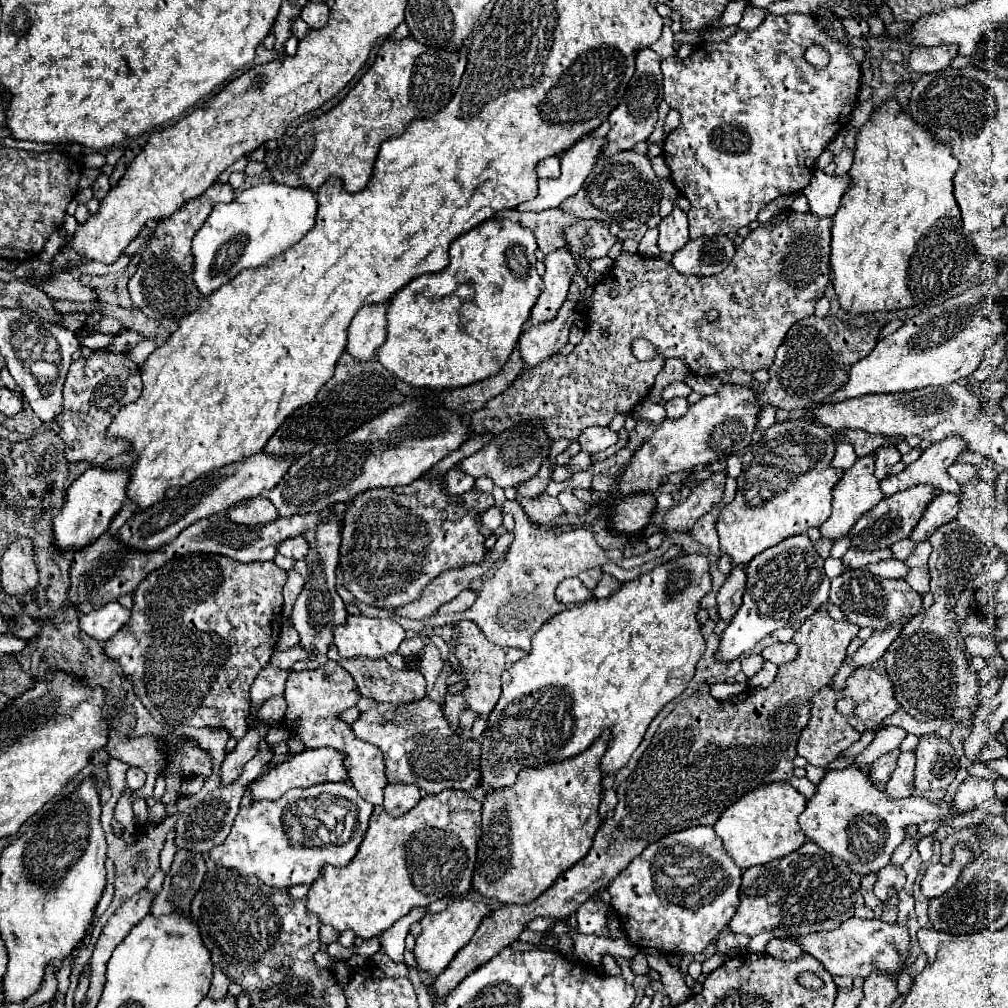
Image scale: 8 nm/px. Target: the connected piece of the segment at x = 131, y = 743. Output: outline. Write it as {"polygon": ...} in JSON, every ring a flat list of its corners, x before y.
{"polygon":[[110,732,110,740,106,744,106,750,110,756,124,760,130,766,140,766,146,774,148,780,146,784,132,792,132,800,136,798,150,798,152,788,156,782,156,774,164,764,164,754,160,750,160,740,158,736,142,736,142,738,122,738,118,732]]}

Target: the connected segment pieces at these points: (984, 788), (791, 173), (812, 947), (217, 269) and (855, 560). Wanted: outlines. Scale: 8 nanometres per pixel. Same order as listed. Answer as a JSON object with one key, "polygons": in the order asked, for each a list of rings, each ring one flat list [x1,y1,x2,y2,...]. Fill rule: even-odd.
{"polygons":[[[968,778,960,784,960,788,952,800,952,806,964,814,964,812,978,808,992,796,994,796,994,782,988,782,984,778]],[[784,14,784,16,766,16,764,22,750,32,738,30,734,36,730,36,726,42,702,42,696,46,696,50,688,56,688,58,678,58,678,56,670,56,662,60,662,76,664,76,664,100,670,104,670,108,680,112,680,124,678,128,674,128,662,146,662,154,664,160,672,172,672,182,674,186,690,200,690,212,688,212,688,220,690,220,690,238,700,238,700,236,714,236,714,234,730,234,730,232,738,232,742,226,748,226,752,220,756,220,758,212,772,200,776,200,778,196,786,196,786,194,796,194,800,190,804,190,812,178,812,174,816,172,816,160,822,154,822,150,828,146,830,140,836,138,836,134,848,126,850,114,856,106,856,98,858,98,858,90,860,90,860,66,848,56,846,48,840,46,838,42,830,40,824,32,818,30,816,26,816,18,808,16,808,14],[810,44,820,44,830,52,830,64,822,70,814,68,812,64,808,64,804,60,804,52]],[[850,918,840,928,830,932,816,932,798,938,802,948,824,964,832,976,858,976,866,978,876,970,884,970,898,976,908,956,908,930,898,924,886,924,882,920]],[[274,182,252,186,230,204,214,206,208,220,192,238,194,284,198,286,198,292,206,298,242,270,258,268,278,258,278,254,294,246,294,242,310,232,316,208,318,202,314,192]],[[850,548,844,556,842,556,842,564,848,566,848,568,864,568,872,562,878,562,878,560,886,560,886,558,892,558,892,552,890,550,874,550,874,552,860,552,860,550,854,550]]]}

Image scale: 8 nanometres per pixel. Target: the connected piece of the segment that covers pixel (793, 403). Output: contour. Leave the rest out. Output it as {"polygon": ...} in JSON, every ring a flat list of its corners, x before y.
{"polygon":[[808,316,796,322,776,350,776,360,768,370,770,380,766,384,766,400,772,402,774,408,786,412,822,402,846,382,850,366,870,354,870,350,876,346,880,328,882,324,870,324,860,330,850,330,834,316]]}

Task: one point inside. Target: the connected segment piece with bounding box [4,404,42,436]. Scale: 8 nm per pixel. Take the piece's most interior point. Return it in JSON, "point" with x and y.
{"point":[26,423]}

